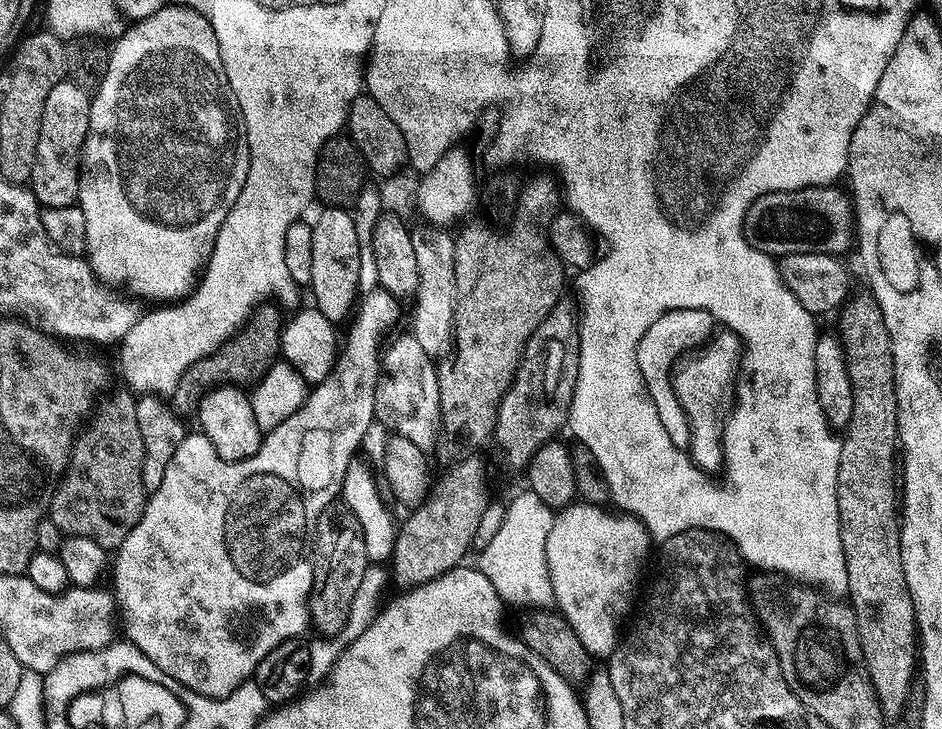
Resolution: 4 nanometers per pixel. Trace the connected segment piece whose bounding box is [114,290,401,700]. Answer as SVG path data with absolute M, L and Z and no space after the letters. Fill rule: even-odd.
M372 290L367 293L368 297L361 299L359 301L358 307L355 309L354 312L354 319L356 321L352 324L352 329L348 332L348 337L343 337L342 340L342 347L339 349L336 363L332 368L332 372L329 376L322 381L320 384L315 385L311 389L309 396L308 393L303 397L302 403L300 408L294 413L290 414L282 421L281 424L278 426L274 426L270 429L270 431L261 439L260 441L260 449L254 453L253 456L250 458L246 458L245 460L223 460L223 458L216 453L214 450L214 446L210 443L209 440L203 436L203 434L195 434L196 436L192 436L192 434L185 435L184 440L181 442L180 445L177 446L177 449L174 450L173 458L170 460L170 464L166 466L166 474L163 475L162 484L158 487L158 489L151 492L151 494L147 497L145 506L144 506L144 513L142 514L142 518L139 522L134 526L134 530L130 530L130 534L127 538L122 542L122 546L119 550L115 553L114 556L114 564L116 568L116 588L114 587L114 599L118 605L118 620L124 623L124 636L123 639L127 641L129 644L133 644L135 648L140 652L141 657L145 661L147 659L150 663L153 664L154 667L157 669L155 670L157 673L169 676L170 678L174 678L177 680L179 684L182 686L186 686L190 690L194 690L198 694L202 694L203 696L209 696L210 698L214 698L215 700L221 700L222 698L226 698L229 694L239 686L239 684L243 684L245 680L253 679L254 673L256 671L257 666L260 665L262 662L262 658L266 658L266 654L270 654L270 650L274 650L274 646L278 646L282 642L286 642L287 640L295 640L297 638L303 637L305 634L304 631L309 631L310 628L310 617L308 614L308 595L312 592L312 558L310 555L310 541L316 531L316 519L318 518L318 514L322 514L322 510L326 507L329 507L333 503L332 500L341 495L344 480L348 477L348 467L350 466L350 462L353 458L357 455L356 447L359 446L360 443L364 440L364 435L368 432L368 427L371 424L374 424L374 390L376 389L376 384L380 381L380 365L382 363L382 343L380 344L380 339L384 336L384 331L387 328L392 328L396 324L396 319L400 316L400 304L401 301L391 295L391 293L383 291L383 290Z

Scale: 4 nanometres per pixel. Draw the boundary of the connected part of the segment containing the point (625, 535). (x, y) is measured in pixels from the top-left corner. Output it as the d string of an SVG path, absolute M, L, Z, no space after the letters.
M573 502L555 513L555 520L545 540L545 562L553 586L555 607L592 658L607 658L616 649L625 623L624 615L633 611L632 595L640 584L640 571L644 568L644 559L648 556L650 545L648 530L641 520L620 510L608 510L599 504Z

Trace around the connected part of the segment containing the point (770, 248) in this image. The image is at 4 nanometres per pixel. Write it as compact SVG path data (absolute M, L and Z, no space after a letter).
M836 186L800 188L796 192L771 192L760 196L746 210L742 229L746 242L754 250L779 258L790 254L827 254L839 257L854 244L854 205L847 191L839 192Z

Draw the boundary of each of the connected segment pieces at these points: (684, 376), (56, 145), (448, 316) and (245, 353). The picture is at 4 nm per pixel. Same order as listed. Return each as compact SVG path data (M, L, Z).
M722 336L720 339L711 343L707 352L698 354L697 359L691 359L683 367L680 379L677 379L674 390L676 400L683 406L684 413L687 416L689 425L689 447L688 452L692 460L700 469L712 474L723 465L723 434L724 422L727 419L727 413L734 399L735 379L734 369L738 362L738 349L736 340L732 336Z
M64 79L50 90L46 97L46 107L42 109L42 130L38 137L37 161L34 162L30 187L36 201L44 208L61 208L76 204L80 198L80 157L84 154L84 143L90 126L90 110L92 109L92 96L90 93L73 82Z
M418 226L412 228L414 254L418 258L418 290L414 297L416 305L412 308L412 328L410 335L418 338L422 350L433 362L440 362L444 355L454 348L452 319L456 301L456 279L454 278L453 233L440 226Z
M273 303L262 304L248 318L247 324L228 339L228 343L211 352L206 358L194 362L182 374L178 386L170 397L170 407L180 418L187 418L200 407L200 400L206 390L235 386L245 390L251 389L277 363L280 351L282 329L281 309Z

